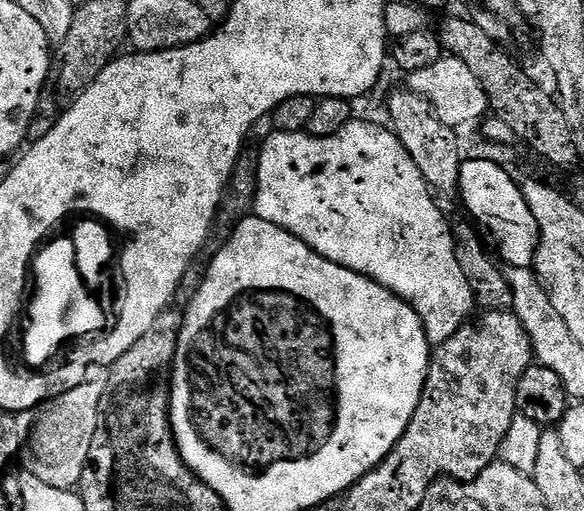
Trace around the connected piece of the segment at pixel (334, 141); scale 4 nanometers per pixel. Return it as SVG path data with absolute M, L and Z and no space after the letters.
M360 117L353 118L352 122L345 125L338 133L330 137L314 137L304 131L296 131L291 135L285 131L273 130L272 136L260 147L260 164L258 165L258 189L256 190L256 202L254 204L255 218L265 219L282 229L289 231L294 237L298 237L310 249L314 249L322 257L342 265L359 275L367 275L378 285L382 285L387 291L393 291L402 301L410 303L424 326L424 332L429 344L439 345L445 343L462 325L473 318L474 310L477 306L474 293L470 289L470 281L466 281L466 276L462 273L462 268L458 265L456 256L456 240L450 230L450 223L444 220L444 215L440 212L440 207L435 203L433 192L428 183L422 177L418 165L406 153L402 141L392 134L387 126L379 127L376 123L363 123Z

